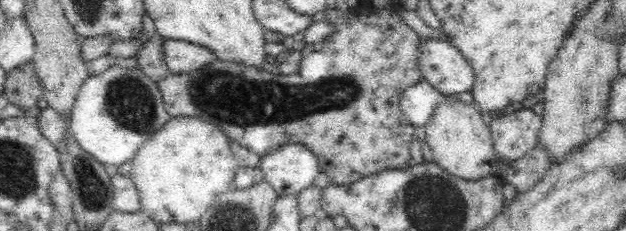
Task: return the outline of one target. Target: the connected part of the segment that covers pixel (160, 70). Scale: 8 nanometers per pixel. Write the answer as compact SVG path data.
M158 35L157 38L144 41L137 55L138 69L142 70L155 83L170 73L166 66L166 60L164 60L164 50L162 50L164 49L164 39Z

